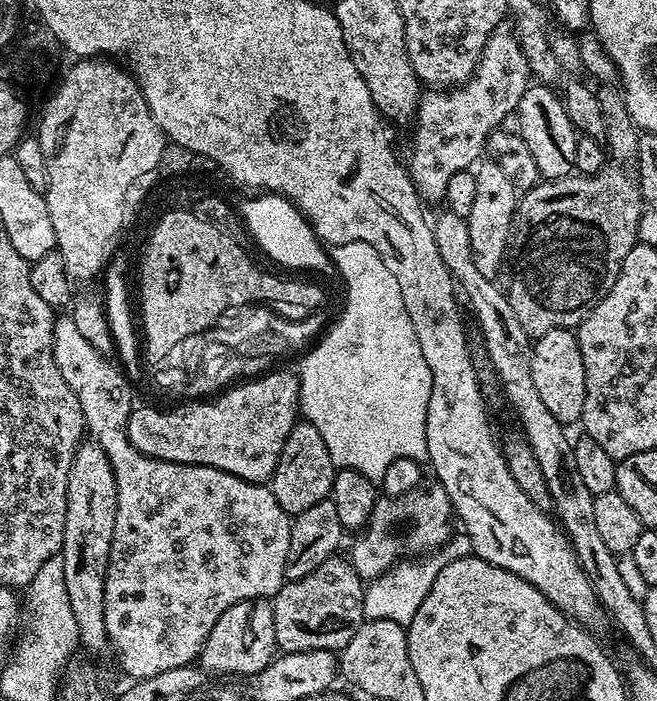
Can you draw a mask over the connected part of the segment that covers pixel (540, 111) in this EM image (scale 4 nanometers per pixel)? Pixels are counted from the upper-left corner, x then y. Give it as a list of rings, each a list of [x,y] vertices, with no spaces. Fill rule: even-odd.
[[[533,83],[526,94],[522,94],[522,102],[514,113],[515,119],[520,119],[520,137],[526,146],[530,146],[530,154],[534,154],[534,166],[538,166],[541,177],[546,180],[557,180],[576,172],[574,150],[578,133],[566,114],[563,99],[552,92],[555,91],[549,85]]]

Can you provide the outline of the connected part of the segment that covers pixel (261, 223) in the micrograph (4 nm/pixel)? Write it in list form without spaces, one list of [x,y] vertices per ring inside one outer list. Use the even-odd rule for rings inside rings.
[[[279,194],[257,196],[260,197],[245,199],[241,219],[251,239],[256,240],[266,255],[288,268],[313,268],[316,272],[330,268],[330,256],[325,245],[317,240],[311,224],[292,205],[291,200]]]

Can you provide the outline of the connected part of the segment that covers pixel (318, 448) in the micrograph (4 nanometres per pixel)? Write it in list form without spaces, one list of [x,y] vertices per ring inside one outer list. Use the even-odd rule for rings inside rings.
[[[297,422],[282,446],[282,454],[270,477],[270,487],[278,506],[282,506],[289,517],[294,517],[302,510],[310,510],[314,502],[331,497],[337,471],[330,458],[330,450],[326,450],[326,442],[322,442],[322,434],[318,434],[316,427],[310,423]]]

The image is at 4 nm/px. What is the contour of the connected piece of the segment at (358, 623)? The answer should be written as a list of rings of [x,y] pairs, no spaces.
[[[337,554],[322,562],[318,570],[306,574],[306,578],[290,580],[276,591],[271,597],[272,613],[274,614],[274,634],[276,635],[276,646],[281,653],[305,652],[315,648],[326,648],[339,650],[354,638],[354,634],[364,625],[366,619],[364,614],[364,590],[365,581],[361,580],[354,566],[343,555]]]

